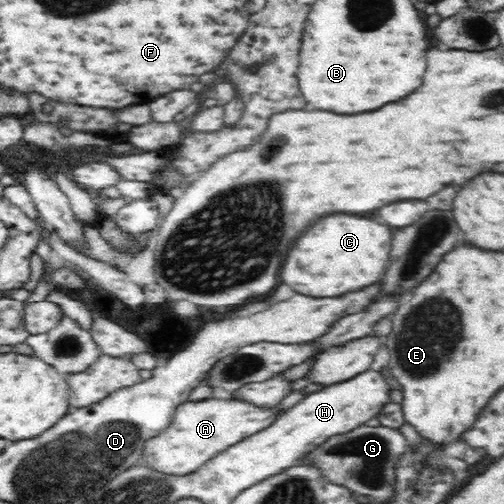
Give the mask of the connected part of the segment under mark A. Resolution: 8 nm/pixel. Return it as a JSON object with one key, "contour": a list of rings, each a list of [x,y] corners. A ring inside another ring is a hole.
{"contour":[[[210,398],[182,403],[176,407],[170,424],[144,443],[142,464],[164,476],[190,477],[231,446],[268,428],[275,419],[274,410],[257,409],[234,399]]]}

